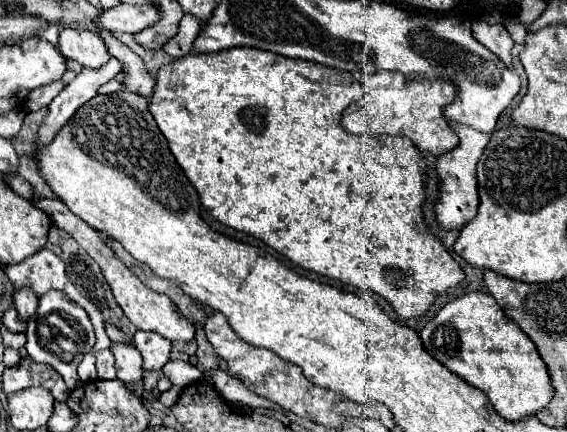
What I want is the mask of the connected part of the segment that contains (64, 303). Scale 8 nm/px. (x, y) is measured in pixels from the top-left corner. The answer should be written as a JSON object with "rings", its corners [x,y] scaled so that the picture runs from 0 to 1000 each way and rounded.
{"rings":[[[86,671],[83,681],[69,685],[69,713],[65,713],[65,727],[69,727],[72,736],[79,736],[79,731],[83,731],[83,727],[90,727],[90,722],[104,722],[104,727],[122,731],[122,736],[129,736],[129,727],[132,727],[132,736],[129,736],[129,741],[132,741],[132,745],[139,745],[139,750],[146,755],[146,764],[160,764],[157,806],[168,796],[164,750],[160,750],[160,741],[157,741],[157,731],[153,731],[153,722],[150,722],[136,699],[122,694],[122,690],[115,685],[115,676],[108,676],[108,671]]]}

